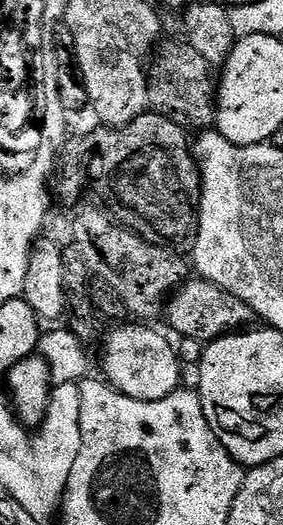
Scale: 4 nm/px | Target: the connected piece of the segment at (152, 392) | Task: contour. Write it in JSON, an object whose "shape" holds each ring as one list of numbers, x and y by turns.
{"shape":[[131,323,135,325,119,325,107,338,103,341,103,373,102,376,109,382,111,388,117,390,119,393,124,393,129,399,137,399,138,401,160,401,165,399,169,394,174,393,176,389,180,388,181,381,179,381,179,369,181,370,181,362,179,354,174,344,170,345,157,330,151,329,155,327,148,327,143,323]]}

